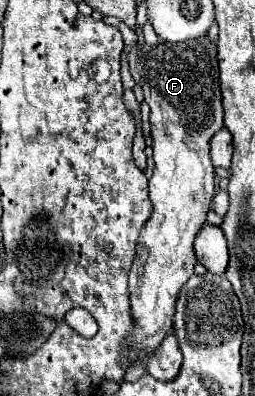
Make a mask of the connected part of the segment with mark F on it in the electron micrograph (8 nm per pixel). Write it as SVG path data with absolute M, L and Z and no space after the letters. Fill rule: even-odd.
M200 36L198 40L176 44L144 44L140 52L138 58L138 46L134 46L128 52L128 62L134 80L142 82L144 100L150 106L156 166L148 186L154 212L140 232L130 270L130 304L136 330L134 336L130 336L132 350L126 352L126 364L132 364L136 358L146 360L166 338L178 292L194 274L196 256L192 242L206 222L206 212L214 196L210 138L224 126L216 42L208 36ZM142 352L146 354L142 356Z

